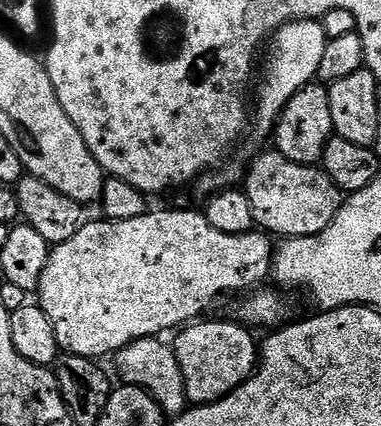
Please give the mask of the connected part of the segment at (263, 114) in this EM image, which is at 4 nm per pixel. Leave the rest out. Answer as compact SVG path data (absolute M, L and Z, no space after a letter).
M293 20L280 27L267 47L268 59L264 62L264 83L254 94L254 130L271 135L290 96L316 78L318 64L322 64L322 52L326 52L329 38L319 20Z

